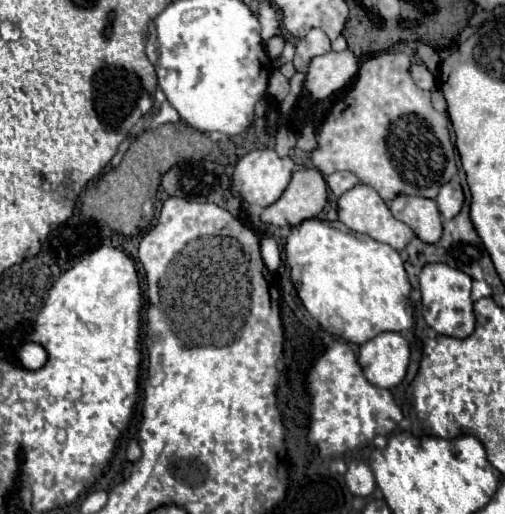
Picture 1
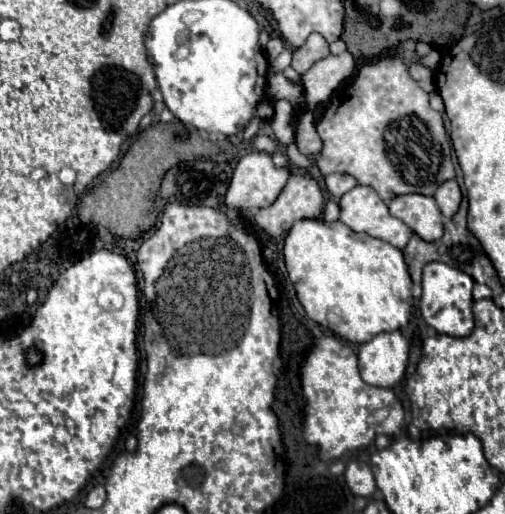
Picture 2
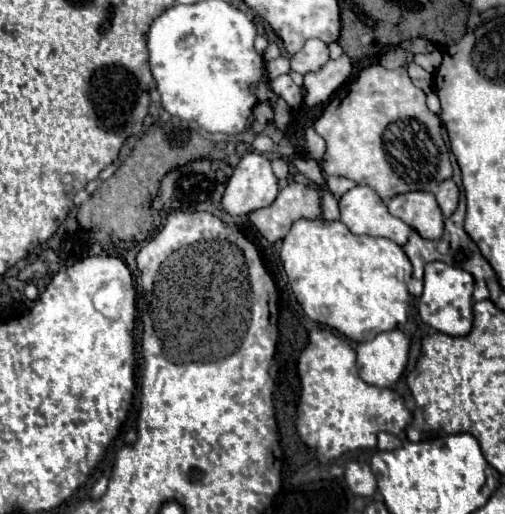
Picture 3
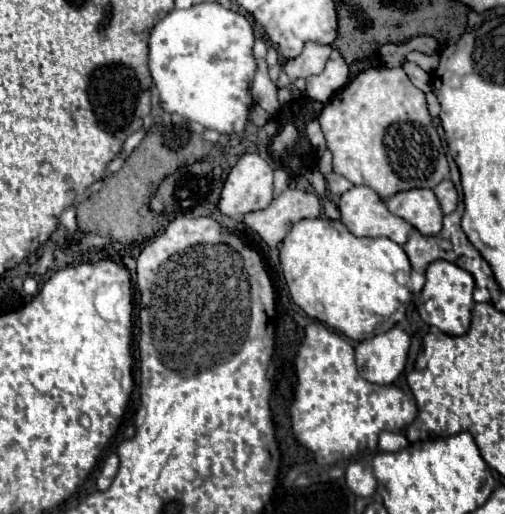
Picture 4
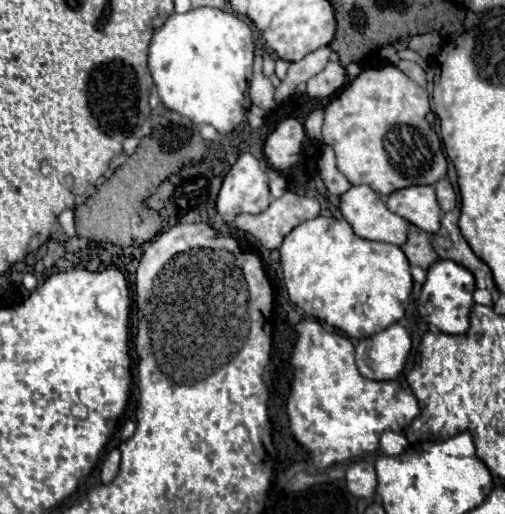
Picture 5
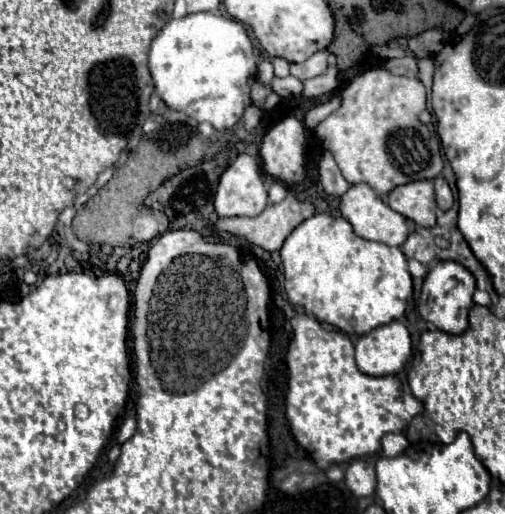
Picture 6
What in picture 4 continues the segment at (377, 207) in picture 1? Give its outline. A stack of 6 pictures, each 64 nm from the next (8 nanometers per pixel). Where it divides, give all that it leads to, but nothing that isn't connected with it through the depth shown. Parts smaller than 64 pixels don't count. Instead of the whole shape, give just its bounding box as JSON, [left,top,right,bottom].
[338,186,410,244]

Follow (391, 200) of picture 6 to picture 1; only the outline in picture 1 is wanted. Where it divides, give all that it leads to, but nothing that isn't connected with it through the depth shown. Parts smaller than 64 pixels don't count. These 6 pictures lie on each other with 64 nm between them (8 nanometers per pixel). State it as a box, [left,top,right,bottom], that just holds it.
[390,196,442,244]

